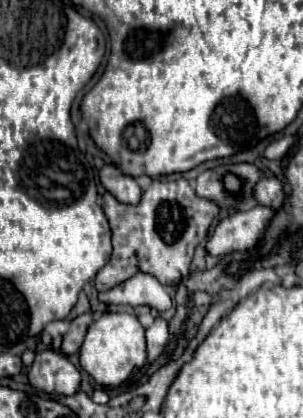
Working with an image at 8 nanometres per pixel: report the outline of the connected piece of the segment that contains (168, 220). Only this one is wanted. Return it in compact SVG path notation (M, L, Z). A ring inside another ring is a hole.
M187 179L153 181L151 187L143 191L139 205L123 205L111 193L103 193L101 207L111 225L113 253L107 265L99 269L95 277L97 291L107 291L137 271L145 271L157 277L161 285L177 285L179 281L187 279L195 247L205 243L207 231L219 213L213 201L205 201L195 195L195 189Z

